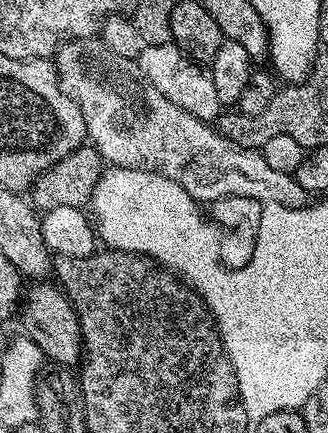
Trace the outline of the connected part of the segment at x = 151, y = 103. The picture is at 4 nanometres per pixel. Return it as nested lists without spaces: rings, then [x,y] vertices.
[[[101,38],[65,41],[53,57],[52,63],[58,70],[58,81],[60,82],[60,86],[68,94],[68,98],[72,98],[72,102],[76,102],[76,106],[80,106],[80,114],[84,114],[86,134],[89,143],[97,148],[98,153],[102,155],[103,161],[105,161],[107,165],[116,168],[145,168],[147,172],[158,172],[161,176],[166,176],[170,180],[175,180],[184,190],[188,190],[188,194],[192,199],[206,206],[212,205],[215,200],[228,198],[229,196],[256,199],[263,206],[268,204],[283,204],[289,208],[300,208],[307,203],[308,193],[298,185],[295,177],[291,175],[291,173],[272,170],[272,166],[268,166],[265,155],[263,155],[259,149],[242,148],[238,144],[233,144],[227,136],[223,136],[222,133],[218,131],[217,127],[211,126],[207,121],[196,118],[192,114],[188,114],[188,110],[180,110],[180,106],[172,106],[172,102],[168,102],[168,98],[164,98],[164,94],[160,94],[160,90],[153,88],[151,84],[143,78],[135,61],[129,60],[128,58],[120,58],[120,54],[112,54],[112,50],[108,50],[108,46]]]

